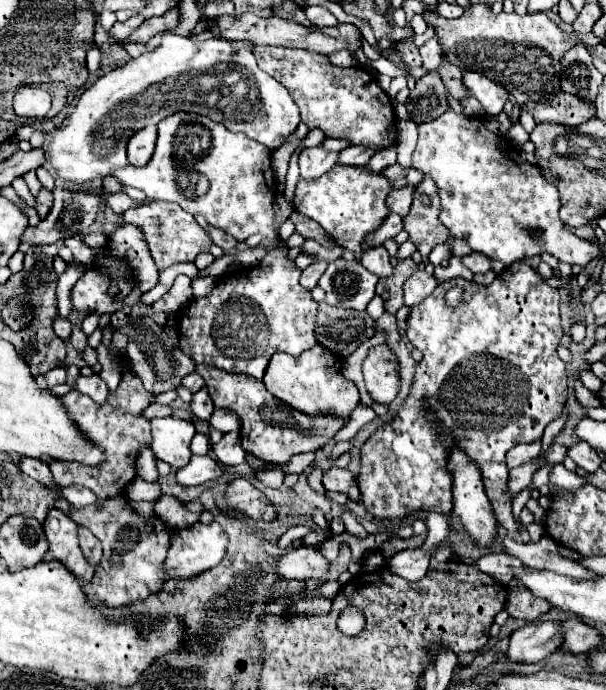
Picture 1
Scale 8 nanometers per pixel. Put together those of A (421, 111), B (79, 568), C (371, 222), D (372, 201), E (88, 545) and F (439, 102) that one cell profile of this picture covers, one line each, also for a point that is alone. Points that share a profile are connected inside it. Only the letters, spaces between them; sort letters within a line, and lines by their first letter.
A F
B
C D
E

